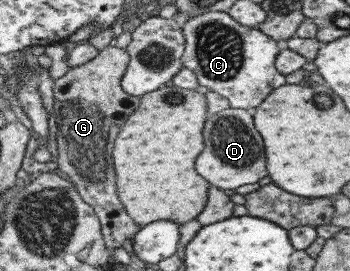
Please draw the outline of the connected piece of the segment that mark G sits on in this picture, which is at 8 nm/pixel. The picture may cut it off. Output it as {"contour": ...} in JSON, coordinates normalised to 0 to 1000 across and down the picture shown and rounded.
{"contour":[[[311,159],[263,221],[197,251],[149,310],[157,461],[146,506],[160,531],[160,631],[186,642],[183,657],[211,683],[229,731],[266,768],[309,923],[346,911],[349,889],[360,878],[374,886],[403,838],[360,790],[337,738],[314,590],[314,554],[337,472],[397,387],[397,358],[360,347],[343,317],[366,218],[360,188]]]}

